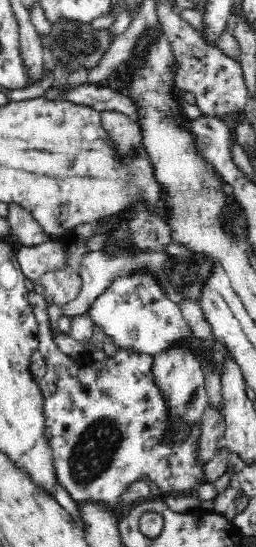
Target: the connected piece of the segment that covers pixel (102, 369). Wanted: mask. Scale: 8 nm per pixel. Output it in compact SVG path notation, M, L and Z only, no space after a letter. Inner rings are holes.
M29 290L31 305L38 324L38 350L47 364L47 373L37 380L43 397L45 442L50 450L57 481L74 501L95 499L115 507L118 496L131 484L144 480L161 492L184 492L205 483L205 463L199 457L201 421L177 419L169 401L153 375L153 355L117 346L117 352L105 360L87 358L82 367L72 366L74 357L61 352L53 338L47 304L37 290Z

